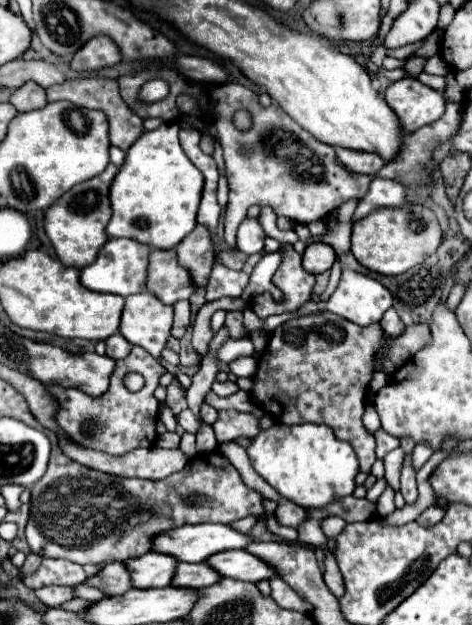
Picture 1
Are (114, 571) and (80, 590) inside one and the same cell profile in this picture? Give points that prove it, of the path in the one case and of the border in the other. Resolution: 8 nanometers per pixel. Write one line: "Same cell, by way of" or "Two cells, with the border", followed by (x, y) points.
Two cells, with the border (83, 583), (84, 585), (100, 589), (100, 591), (106, 593), (108, 597)

